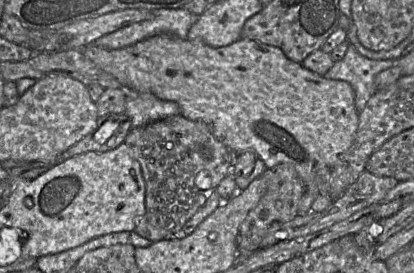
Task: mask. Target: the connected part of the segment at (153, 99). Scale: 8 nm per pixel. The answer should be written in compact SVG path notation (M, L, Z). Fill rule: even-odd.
M129 92L124 113L129 117L132 127L136 128L170 116L180 115L180 107L176 102L161 100L151 93Z

